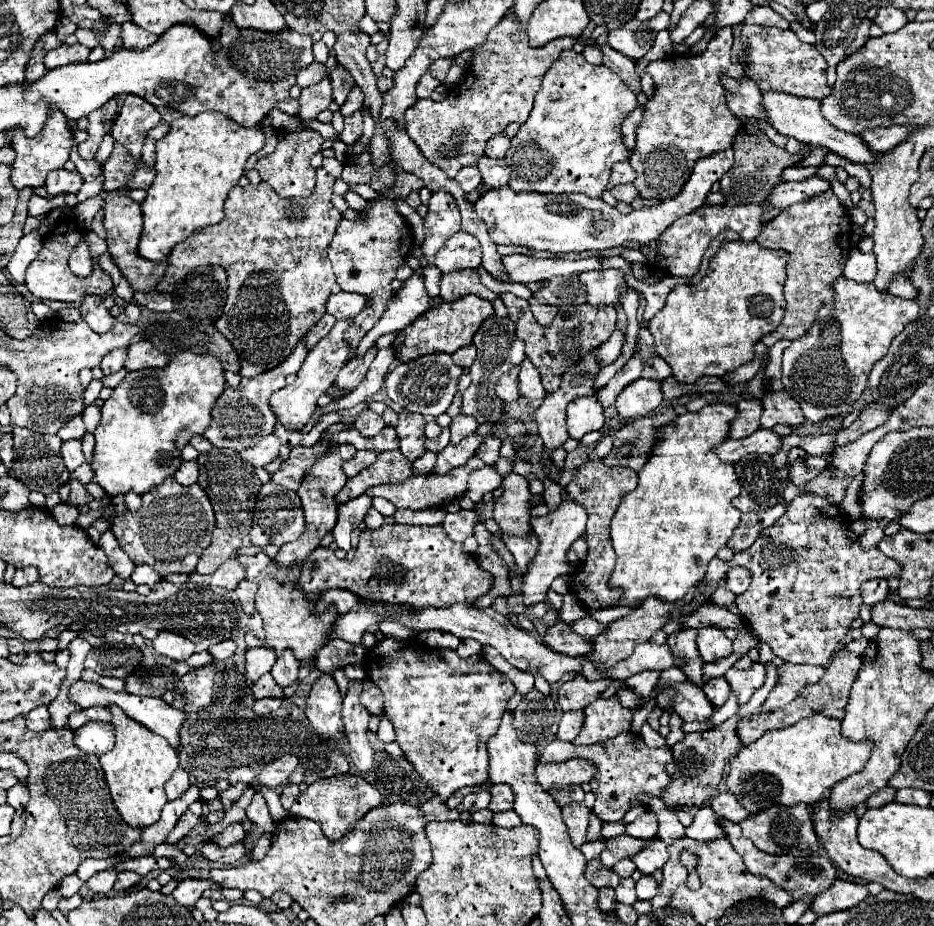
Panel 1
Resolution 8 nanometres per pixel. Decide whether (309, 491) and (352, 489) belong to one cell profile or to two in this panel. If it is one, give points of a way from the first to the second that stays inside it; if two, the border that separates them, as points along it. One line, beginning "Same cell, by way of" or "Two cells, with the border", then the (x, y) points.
Two cells, with the border (338, 504), (335, 501), (335, 497), (337, 496), (337, 493), (339, 493), (339, 491), (341, 491), (341, 489), (345, 486), (346, 480), (348, 478)

